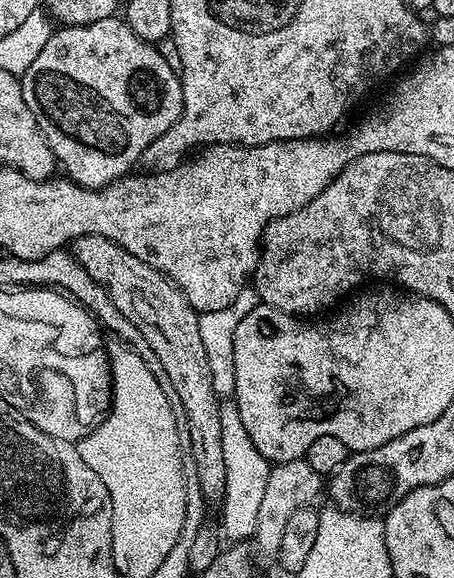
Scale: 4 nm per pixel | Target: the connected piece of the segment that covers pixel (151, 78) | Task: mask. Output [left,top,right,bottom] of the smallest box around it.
[19,17,184,187]

